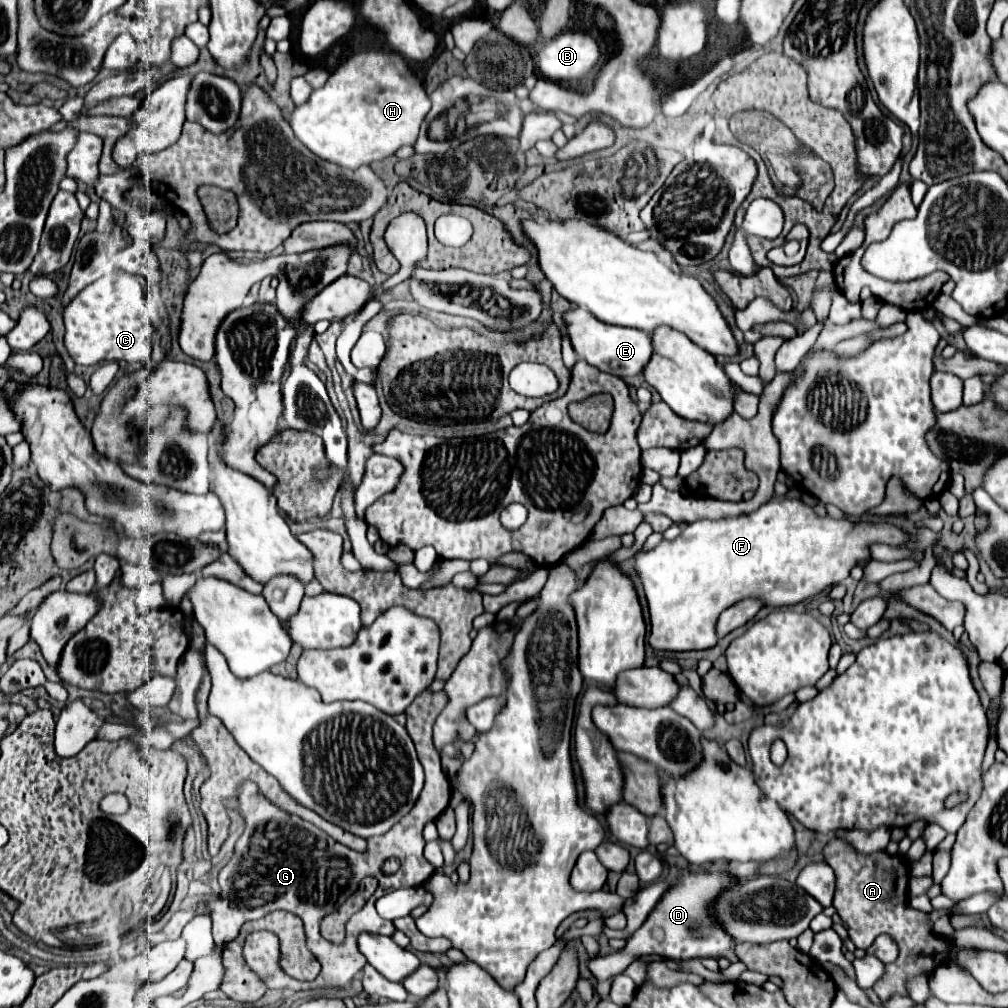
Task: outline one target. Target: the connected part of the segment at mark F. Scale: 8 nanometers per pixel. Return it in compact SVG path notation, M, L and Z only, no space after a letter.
M777 497L749 515L725 517L725 519L699 519L683 527L683 533L667 541L663 539L655 549L635 555L635 571L643 583L645 599L649 605L651 633L649 645L661 651L695 651L711 649L717 645L717 619L733 603L745 597L761 597L771 607L789 607L805 601L841 583L853 565L869 557L871 543L903 545L905 535L891 525L851 523L847 519L837 521L831 517L819 517L811 507L799 499Z

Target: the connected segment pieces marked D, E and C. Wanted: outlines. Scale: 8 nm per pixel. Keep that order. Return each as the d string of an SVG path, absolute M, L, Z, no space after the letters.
M719 861L717 865L711 865L705 873L689 873L685 871L679 881L663 895L663 899L657 903L653 913L647 917L647 921L633 933L633 937L627 941L623 951L615 951L609 955L599 955L589 961L589 971L597 981L607 981L619 973L623 973L635 959L649 957L649 955L661 955L675 961L685 959L703 959L703 957L727 957L729 961L737 961L733 953L733 941L713 925L713 917L709 917L709 901L721 893L725 885L731 885L733 879L727 873L725 861Z
M587 309L567 311L563 315L563 321L567 325L565 333L571 339L577 357L587 361L589 365L605 371L605 373L613 373L613 375L623 377L623 379L635 377L635 375L643 373L645 365L649 363L649 359L653 355L651 333L631 329L631 327L617 327L617 325L603 323L595 315L591 315Z
M117 271L99 277L75 295L65 309L65 345L69 355L79 365L101 361L141 361L153 367L153 325L145 307L145 285L141 275Z

